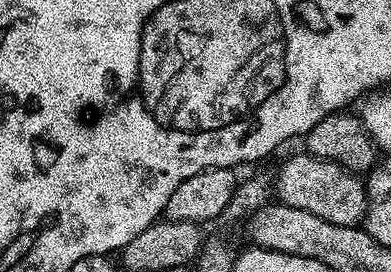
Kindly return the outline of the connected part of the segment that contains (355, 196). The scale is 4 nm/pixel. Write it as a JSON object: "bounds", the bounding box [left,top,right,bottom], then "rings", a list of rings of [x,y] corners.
{"bounds":[273,151,367,226],"rings":[[[300,151],[295,161],[287,161],[280,167],[279,178],[275,177],[273,181],[273,189],[276,194],[279,192],[278,200],[282,204],[309,211],[321,219],[329,219],[329,223],[358,226],[367,216],[367,186],[364,178],[338,165],[336,161],[323,161],[319,157],[312,157],[306,151]]]}

